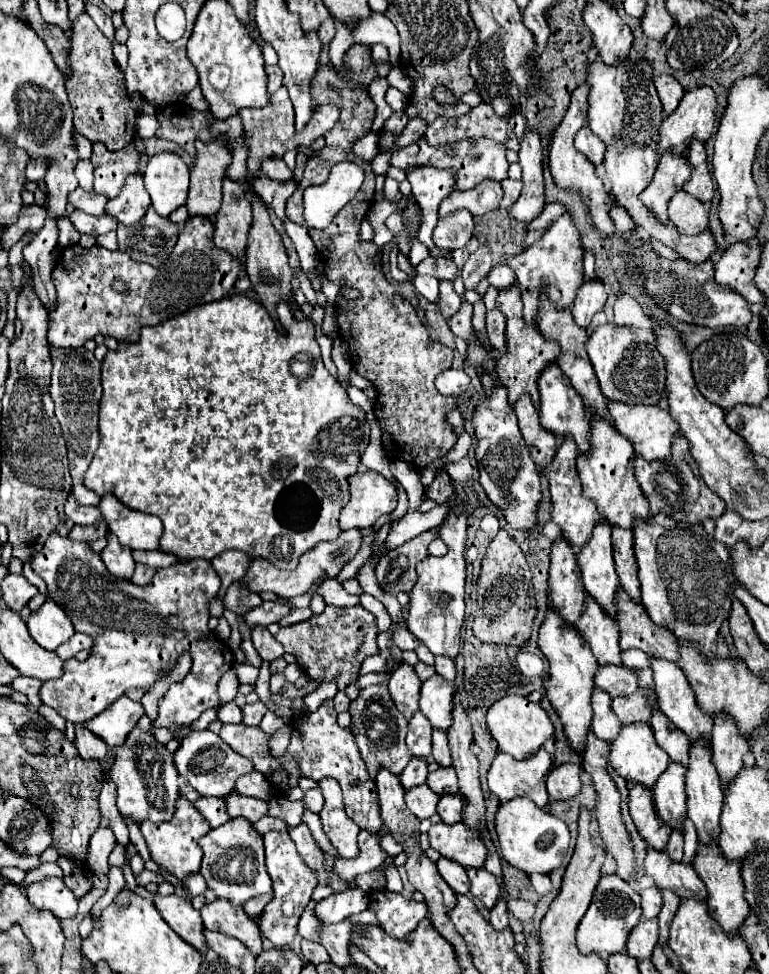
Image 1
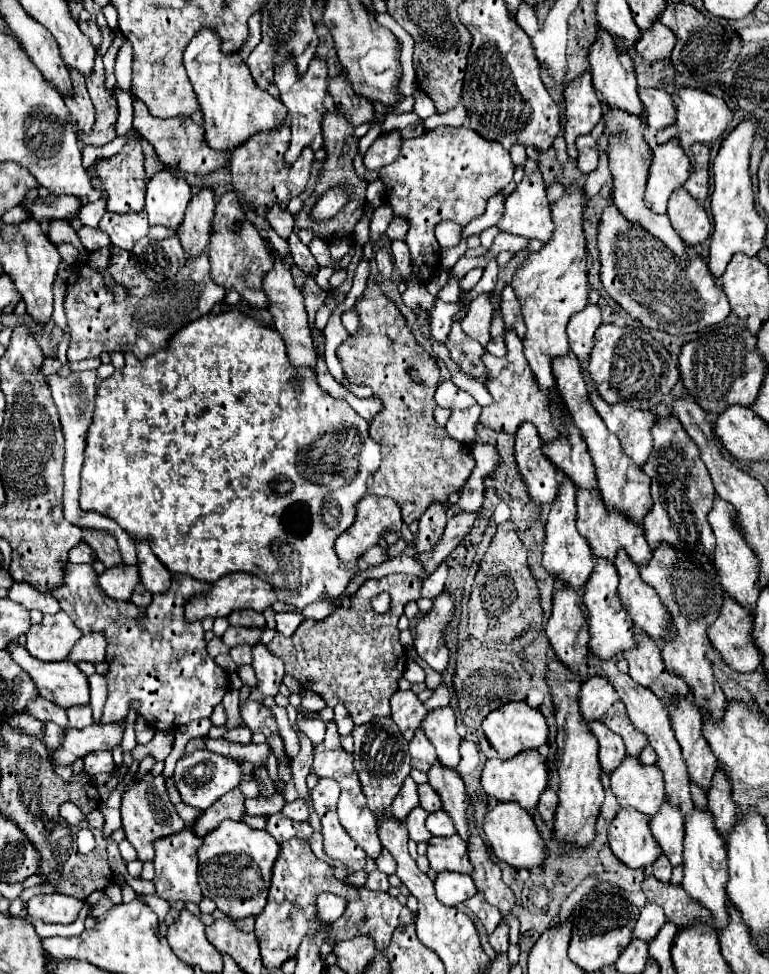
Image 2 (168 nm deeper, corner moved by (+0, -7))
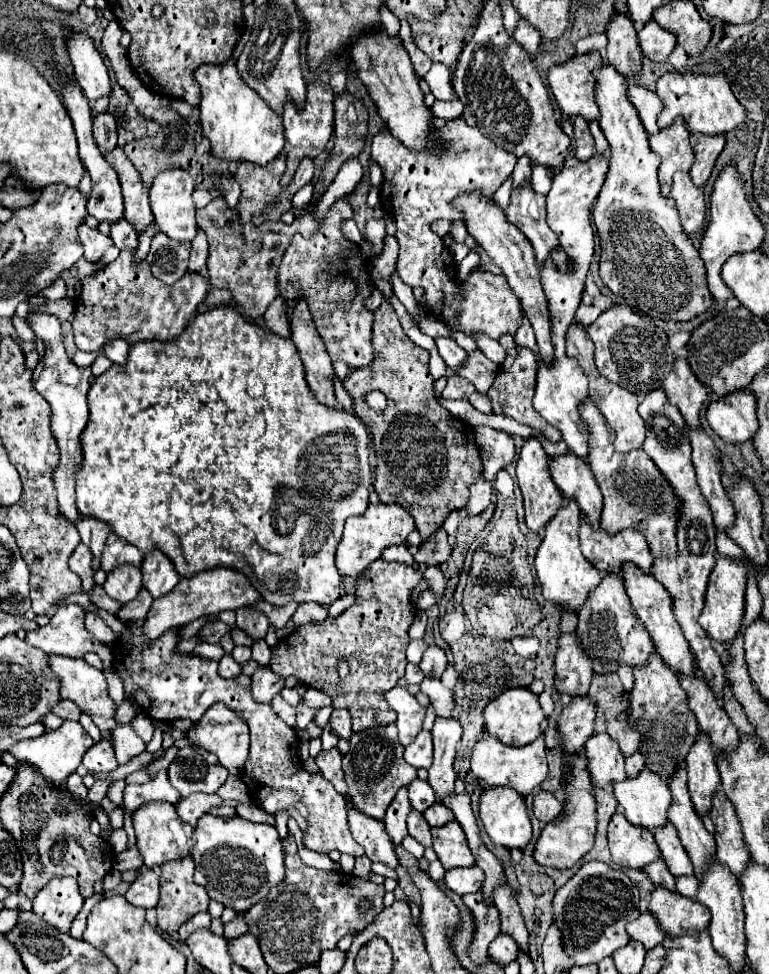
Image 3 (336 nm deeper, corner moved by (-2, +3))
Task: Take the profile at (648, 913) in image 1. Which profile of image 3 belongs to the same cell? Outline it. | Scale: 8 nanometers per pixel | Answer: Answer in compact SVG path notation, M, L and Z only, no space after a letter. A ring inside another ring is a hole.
M643 912L637 920L627 924L627 932L633 940L639 940L647 950L655 948L657 944L661 944L665 940L665 932L659 926L657 918L653 912Z

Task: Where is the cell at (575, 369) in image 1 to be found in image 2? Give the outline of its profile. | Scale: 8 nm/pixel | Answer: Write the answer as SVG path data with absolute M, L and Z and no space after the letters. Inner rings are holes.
M569 352L563 358L555 358L553 374L555 374L555 380L557 380L557 390L559 390L565 406L567 406L567 410L571 414L573 426L579 428L579 432L581 432L585 444L587 444L587 450L589 450L589 454L593 458L597 478L599 478L599 492L601 492L601 498L603 498L607 510L619 510L629 520L633 520L637 526L643 526L643 518L651 510L651 494L649 494L647 474L643 474L643 470L639 466L635 466L621 452L617 436L607 430L605 422L599 418L595 408L591 406L589 396L587 396L587 386L585 386L585 380L581 376L581 364L575 358L573 352Z

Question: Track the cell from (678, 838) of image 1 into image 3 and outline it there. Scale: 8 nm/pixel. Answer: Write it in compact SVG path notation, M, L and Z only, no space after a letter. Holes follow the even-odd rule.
M661 858L655 860L655 862L651 862L643 870L649 874L649 878L653 880L653 884L661 884L661 886L667 886L669 890L675 890L675 876L667 870L667 864Z

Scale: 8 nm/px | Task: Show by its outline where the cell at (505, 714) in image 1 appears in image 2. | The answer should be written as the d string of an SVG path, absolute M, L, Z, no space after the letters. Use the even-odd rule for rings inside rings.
M509 702L497 710L493 710L485 720L483 720L483 732L489 740L489 744L495 748L497 756L501 760L513 758L523 750L531 750L531 748L539 748L547 742L549 736L549 728L547 728L547 720L545 716L527 706L527 702Z

